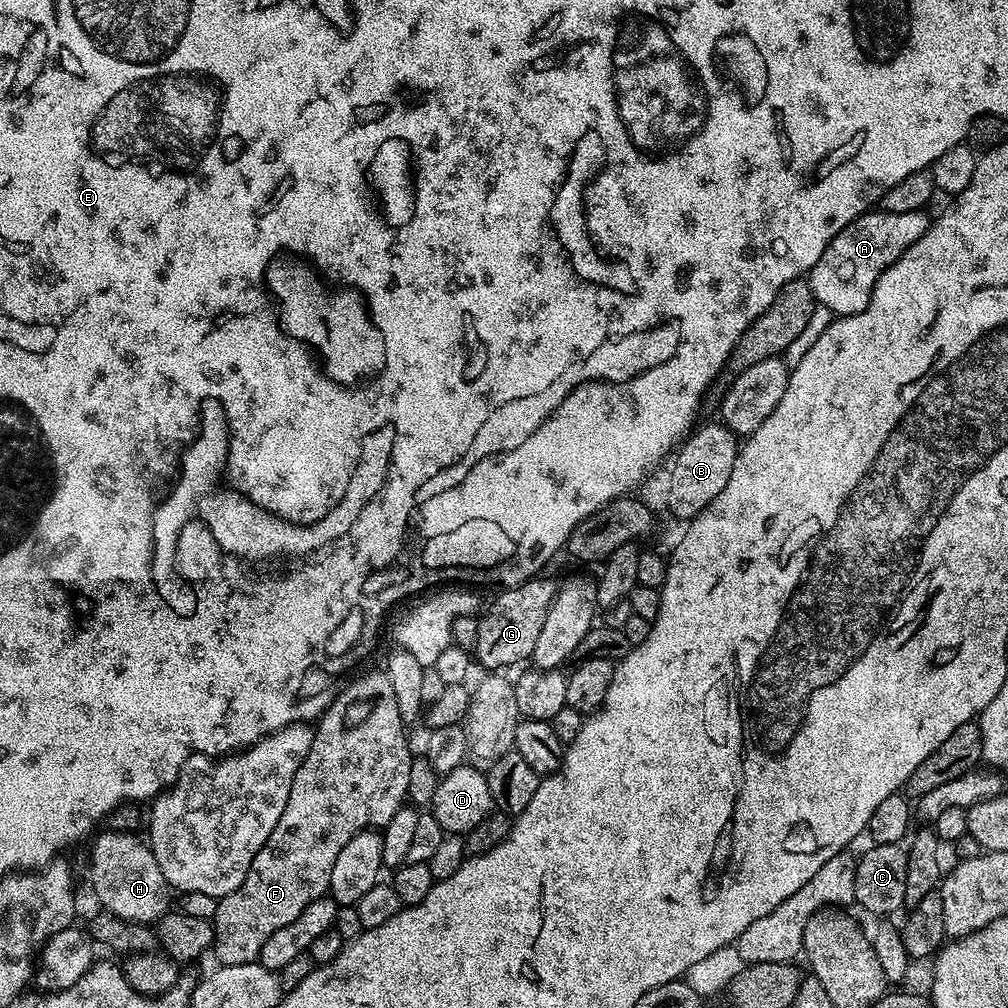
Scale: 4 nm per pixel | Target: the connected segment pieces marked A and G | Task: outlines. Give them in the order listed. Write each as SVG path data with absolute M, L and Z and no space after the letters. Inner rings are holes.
M869 210L850 222L850 226L828 243L822 258L818 258L806 277L817 305L830 309L836 316L853 316L866 310L870 306L872 287L881 274L926 234L930 223L928 214L924 210L910 214Z
M532 577L525 583L503 589L502 594L491 607L487 607L485 614L479 619L477 641L472 652L475 661L479 661L485 671L504 670L506 666L512 666L522 660L527 661L531 657L549 606L558 591L555 582L553 584L546 577Z

